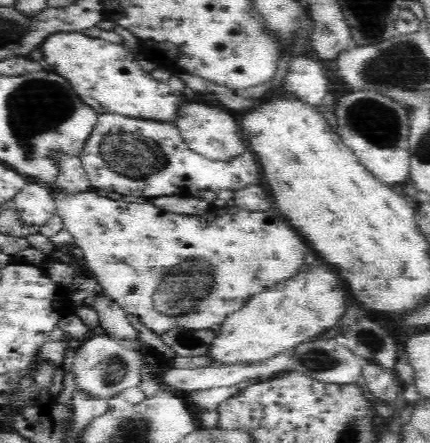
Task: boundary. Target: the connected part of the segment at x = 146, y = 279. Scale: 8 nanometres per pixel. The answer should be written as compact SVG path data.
M46 180L43 184L53 194L56 213L64 223L63 229L68 230L76 244L84 250L84 260L90 270L94 270L92 276L98 280L98 284L104 286L108 296L122 304L126 312L136 314L142 324L158 336L170 332L172 328L219 328L229 314L246 304L250 296L294 274L306 256L308 246L304 238L274 210L250 212L236 206L226 210L220 204L202 214L178 214L160 210L150 202L136 204L112 200L108 196L100 196L95 189L72 192L54 180Z

